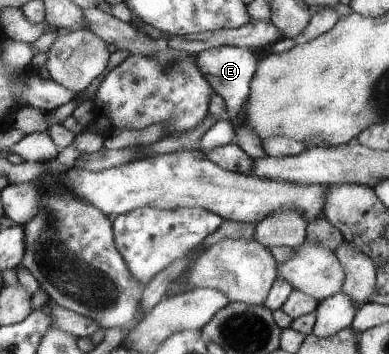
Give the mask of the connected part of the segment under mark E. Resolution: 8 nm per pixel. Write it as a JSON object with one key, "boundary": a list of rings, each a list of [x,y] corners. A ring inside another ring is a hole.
{"boundary":[[[236,46],[211,47],[210,49],[200,52],[197,56],[197,64],[212,84],[215,92],[224,96],[227,101],[227,118],[234,124],[237,133],[236,142],[250,157],[256,161],[269,156],[266,151],[264,140],[256,135],[256,132],[246,123],[246,108],[251,94],[252,78],[259,68],[259,58],[255,52]]]}

